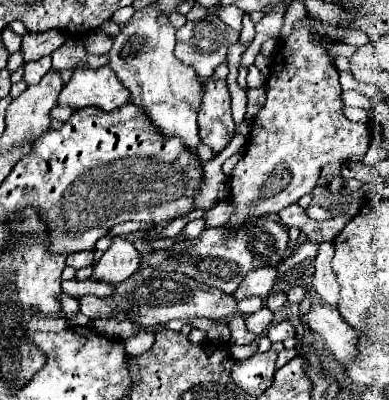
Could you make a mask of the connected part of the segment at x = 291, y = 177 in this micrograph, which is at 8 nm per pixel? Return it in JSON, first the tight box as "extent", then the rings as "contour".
{"extent":[224,20,370,232],"contour":[[[298,20],[294,22],[294,30],[290,38],[286,38],[284,46],[280,46],[276,54],[276,60],[272,64],[272,74],[266,82],[266,92],[268,92],[266,104],[256,114],[244,158],[234,166],[232,176],[228,180],[230,184],[228,204],[232,204],[236,210],[230,216],[230,220],[224,224],[226,230],[230,232],[240,230],[240,226],[244,226],[248,220],[278,214],[282,208],[298,202],[304,194],[314,190],[320,176],[320,168],[324,168],[330,162],[360,162],[370,146],[368,126],[362,122],[350,122],[342,114],[344,104],[340,98],[342,88],[338,82],[338,70],[334,68],[330,54],[322,46],[314,44],[316,38],[320,38],[320,34],[308,30]]]}

